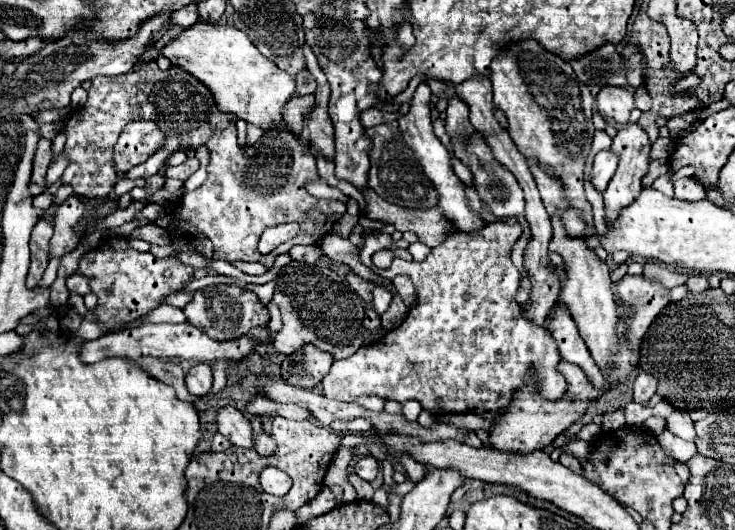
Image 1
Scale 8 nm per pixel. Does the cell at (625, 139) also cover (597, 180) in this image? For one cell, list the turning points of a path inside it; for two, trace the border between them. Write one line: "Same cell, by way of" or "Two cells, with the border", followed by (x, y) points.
Two cells, with the border (603, 193), (608, 187), (608, 182), (616, 173), (620, 161), (620, 155), (614, 152), (612, 147)

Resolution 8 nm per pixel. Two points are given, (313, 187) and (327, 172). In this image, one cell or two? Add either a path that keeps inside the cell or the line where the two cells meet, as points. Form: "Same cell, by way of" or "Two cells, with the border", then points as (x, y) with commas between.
Two cells, with the border (321, 177), (328, 183), (328, 186), (333, 186), (334, 188), (338, 188), (338, 190), (341, 190)

